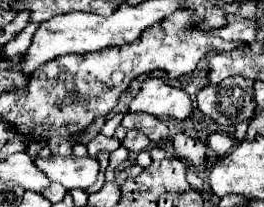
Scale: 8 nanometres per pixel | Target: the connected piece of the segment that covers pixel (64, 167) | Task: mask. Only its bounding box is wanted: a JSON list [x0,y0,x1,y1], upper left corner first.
[37,157,99,189]

